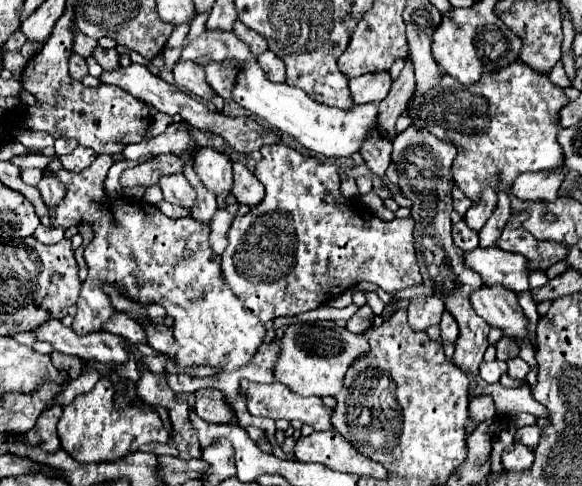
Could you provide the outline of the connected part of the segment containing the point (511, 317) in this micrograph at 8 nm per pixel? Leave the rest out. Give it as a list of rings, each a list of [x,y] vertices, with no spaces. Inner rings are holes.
[[[484,284],[470,294],[470,304],[478,316],[482,316],[490,326],[506,332],[510,338],[528,338],[526,316],[518,306],[518,298],[502,284]]]

